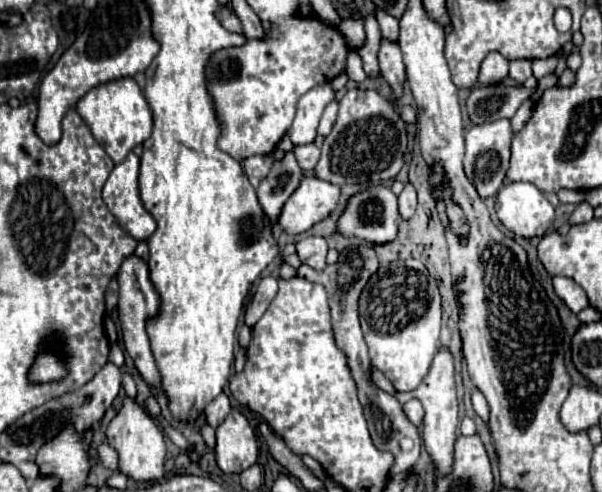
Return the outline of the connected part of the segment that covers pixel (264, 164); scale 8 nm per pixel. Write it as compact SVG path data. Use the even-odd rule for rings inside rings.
M268 153L268 155L252 155L252 157L242 161L242 167L244 167L252 187L258 187L260 181L266 179L266 175L268 175L268 171L272 167L272 161L274 161L272 153Z

